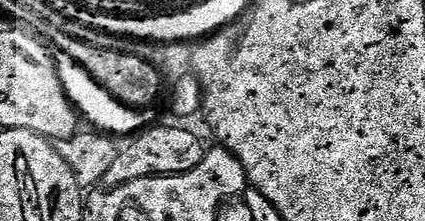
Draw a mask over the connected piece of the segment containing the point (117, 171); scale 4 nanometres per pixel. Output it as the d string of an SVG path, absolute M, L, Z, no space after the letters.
M153 124L147 129L127 138L121 144L115 162L107 168L102 185L105 190L117 189L119 185L125 185L138 179L147 177L180 177L183 173L194 171L198 163L202 163L206 152L206 145L200 142L196 133L183 129L183 124L159 125Z

